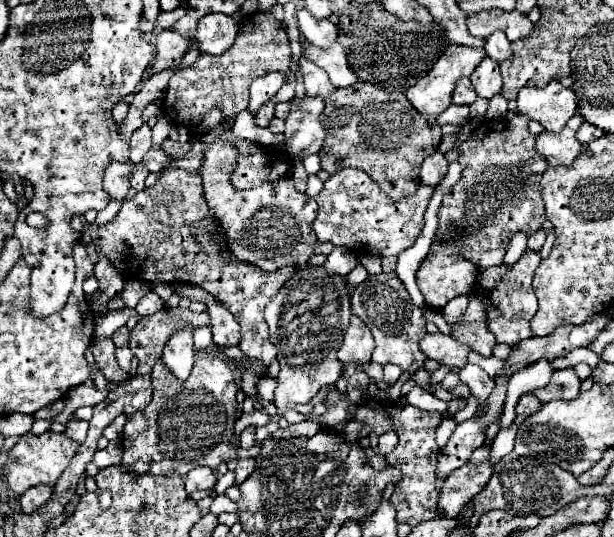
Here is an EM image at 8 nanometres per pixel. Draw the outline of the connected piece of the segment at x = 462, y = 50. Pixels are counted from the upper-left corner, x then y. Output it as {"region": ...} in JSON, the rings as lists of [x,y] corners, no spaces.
{"region":[[[449,45],[443,55],[439,57],[439,61],[433,65],[433,69],[421,77],[417,81],[417,85],[409,87],[407,89],[407,99],[411,101],[411,105],[421,113],[421,115],[441,115],[449,105],[451,105],[451,93],[453,93],[453,87],[455,87],[455,81],[459,77],[469,77],[475,67],[487,57],[485,49],[483,47],[465,47],[465,45]]]}

